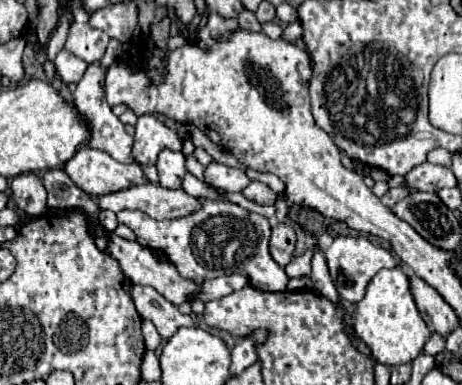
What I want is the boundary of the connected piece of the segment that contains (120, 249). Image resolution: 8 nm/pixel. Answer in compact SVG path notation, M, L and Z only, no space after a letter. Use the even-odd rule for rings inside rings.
M108 232L106 238L108 238L108 248L106 248L106 252L108 252L110 256L114 256L114 260L118 260L122 272L124 272L134 284L152 286L154 290L158 290L164 298L168 298L168 300L170 300L172 304L176 304L176 306L180 306L182 302L190 300L190 296L192 296L194 292L198 292L198 284L196 284L196 282L184 280L184 278L176 272L174 264L170 264L170 262L158 262L158 260L154 258L154 254L150 252L150 248L146 248L146 246L134 242L134 240L124 240L124 238L116 236L114 232Z

